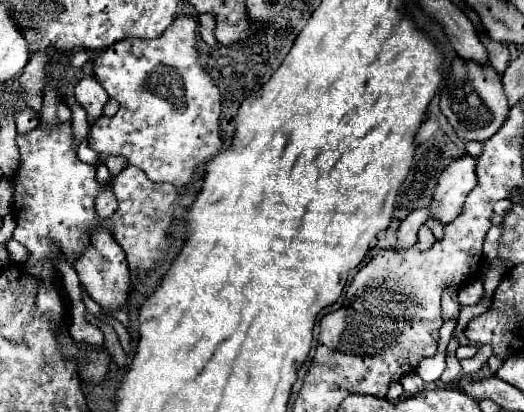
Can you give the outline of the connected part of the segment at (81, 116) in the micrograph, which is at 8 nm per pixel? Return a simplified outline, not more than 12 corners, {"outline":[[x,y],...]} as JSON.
{"outline":[[73,105],[73,149],[77,149],[87,131],[87,113],[81,105]]}

